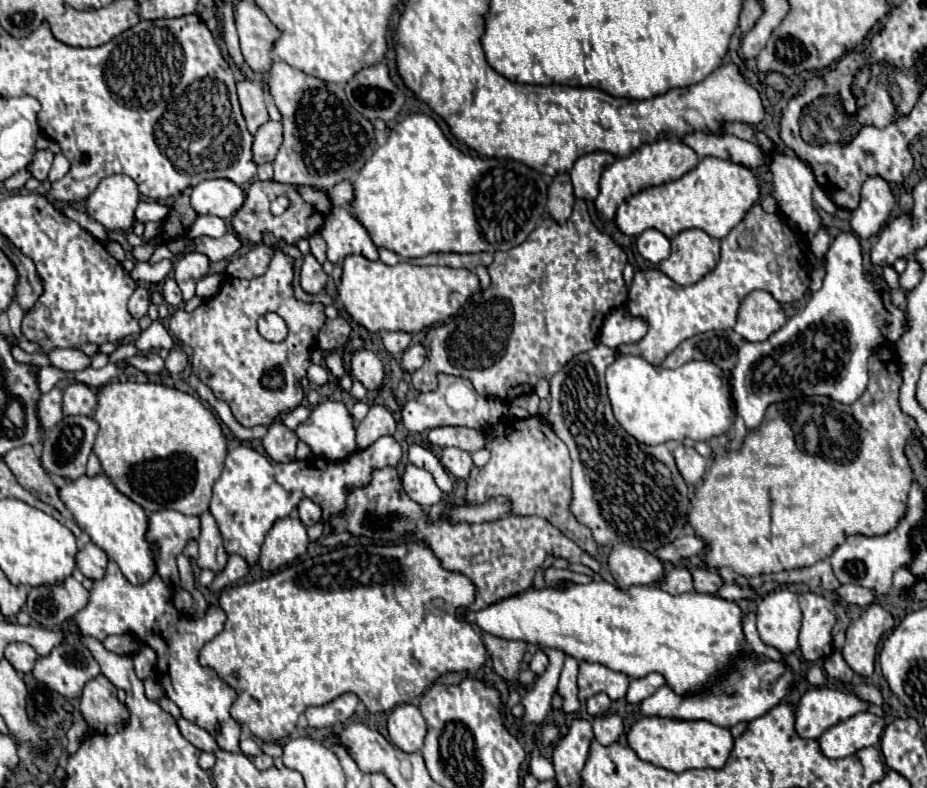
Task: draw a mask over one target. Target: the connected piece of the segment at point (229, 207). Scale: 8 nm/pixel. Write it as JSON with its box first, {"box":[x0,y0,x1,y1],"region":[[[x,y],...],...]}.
{"box":[191,179,243,219],"region":[[[229,179],[201,181],[193,187],[191,205],[199,215],[229,219],[243,205],[243,191]]]}

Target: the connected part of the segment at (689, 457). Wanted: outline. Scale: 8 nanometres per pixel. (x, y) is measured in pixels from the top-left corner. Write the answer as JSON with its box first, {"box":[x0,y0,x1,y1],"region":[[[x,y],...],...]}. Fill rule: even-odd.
{"box":[673,445,707,485],"region":[[[679,445],[673,451],[673,457],[675,457],[679,473],[683,475],[683,479],[685,479],[687,485],[695,485],[703,477],[705,469],[707,469],[707,459],[701,457],[693,447]]]}

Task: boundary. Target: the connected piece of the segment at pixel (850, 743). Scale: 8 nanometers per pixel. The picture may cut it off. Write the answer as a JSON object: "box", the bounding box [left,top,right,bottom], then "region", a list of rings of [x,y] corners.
{"box":[821,713,885,759],"region":[[[859,713],[851,719],[833,725],[821,737],[821,751],[829,759],[841,759],[853,755],[863,747],[879,745],[879,737],[885,729],[885,721],[873,713]]]}

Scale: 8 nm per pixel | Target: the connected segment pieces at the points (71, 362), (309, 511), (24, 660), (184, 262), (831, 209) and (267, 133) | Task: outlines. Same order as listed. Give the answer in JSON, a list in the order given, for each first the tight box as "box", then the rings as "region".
[{"box":[49,349,91,371],"region":[[[59,349],[49,353],[51,363],[63,371],[83,371],[91,365],[91,355],[83,353],[81,349]]]},{"box":[297,497,321,527],"region":[[[303,497],[303,499],[299,501],[299,505],[297,505],[297,515],[299,515],[299,519],[301,519],[307,527],[311,527],[311,525],[315,525],[315,523],[321,519],[321,507],[319,507],[317,503],[313,503],[311,499]]]},{"box":[5,643,37,673],"region":[[[11,643],[7,649],[5,649],[5,657],[9,659],[9,663],[19,671],[19,673],[29,673],[35,659],[37,659],[37,653],[31,645],[27,643]]]},{"box":[175,253,209,301],"region":[[[187,253],[179,259],[175,267],[175,281],[183,291],[183,301],[189,301],[195,295],[195,285],[209,271],[209,259],[201,253]]]},{"box":[812,186,838,214],"region":[[[816,186],[812,192],[813,202],[816,208],[825,210],[829,214],[836,213],[838,207],[835,205],[831,197],[827,195],[820,186]]]},{"box":[253,121,283,165],"region":[[[267,121],[259,131],[255,133],[253,143],[253,159],[257,165],[271,163],[279,151],[279,145],[283,143],[283,125],[281,121]]]}]

